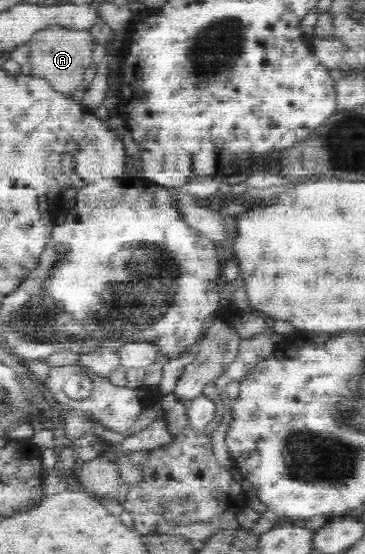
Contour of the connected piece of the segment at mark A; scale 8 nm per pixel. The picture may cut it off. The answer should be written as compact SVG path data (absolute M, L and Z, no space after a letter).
M51 24L36 30L28 40L31 75L46 80L57 92L69 95L82 88L82 79L89 66L93 66L95 40L89 30L77 30L62 24Z

